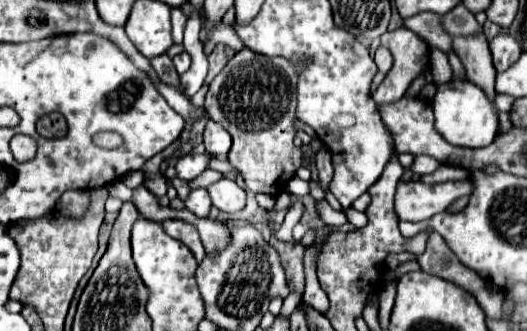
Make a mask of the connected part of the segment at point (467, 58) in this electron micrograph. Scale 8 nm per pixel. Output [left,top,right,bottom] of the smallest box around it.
[452,33,496,101]

